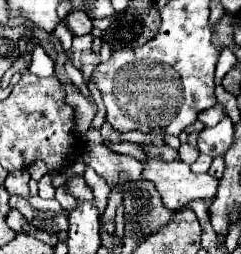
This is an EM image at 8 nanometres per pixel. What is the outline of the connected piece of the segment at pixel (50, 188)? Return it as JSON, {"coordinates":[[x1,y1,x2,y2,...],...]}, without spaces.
{"coordinates":[[44,175,42,179,40,179,40,183,38,183,39,196,44,199,52,199,55,196,55,187,50,183,50,177,48,175]]}

